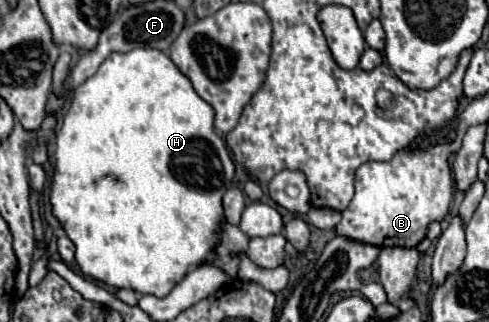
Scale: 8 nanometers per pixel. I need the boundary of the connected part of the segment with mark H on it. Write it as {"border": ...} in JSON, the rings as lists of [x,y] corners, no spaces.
{"border":[[[137,47],[129,53],[115,51],[113,55],[109,55],[101,63],[99,71],[93,77],[89,77],[83,85],[79,85],[75,89],[73,101],[71,101],[71,105],[69,105],[65,117],[63,117],[63,125],[57,133],[55,171],[53,171],[49,201],[51,201],[51,207],[53,207],[53,215],[63,225],[67,237],[77,245],[75,259],[77,259],[79,269],[83,271],[83,275],[89,275],[89,277],[93,277],[97,281],[103,281],[103,283],[107,283],[111,287],[117,287],[117,289],[133,289],[137,293],[155,295],[155,297],[165,297],[187,275],[189,267],[193,267],[193,265],[211,263],[211,265],[221,267],[231,277],[237,275],[237,263],[239,263],[239,257],[245,255],[249,239],[235,225],[225,223],[223,231],[221,233],[217,231],[219,221],[223,221],[221,197],[231,187],[235,165],[231,161],[231,155],[227,151],[225,141],[213,129],[213,115],[215,115],[213,107],[209,103],[205,103],[195,93],[191,81],[175,67],[175,63],[163,51],[149,49],[149,47]]]}

